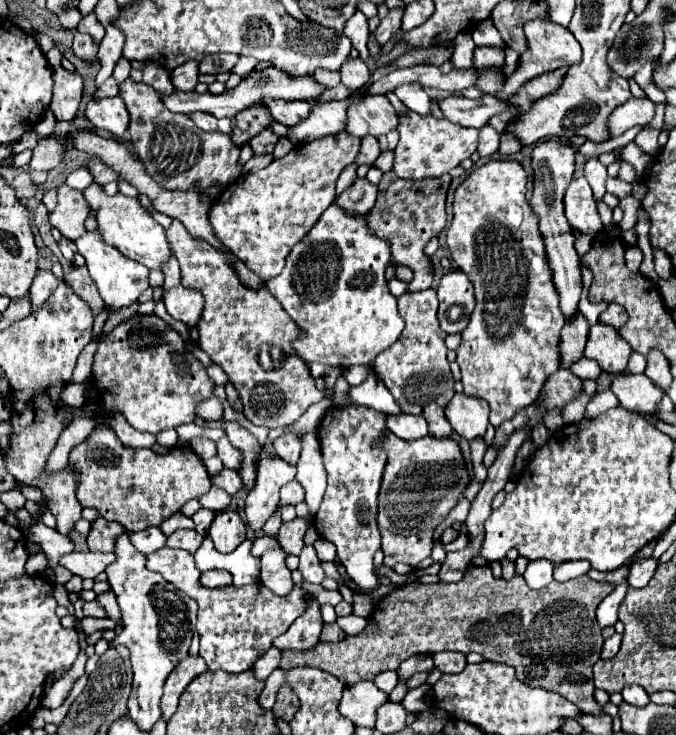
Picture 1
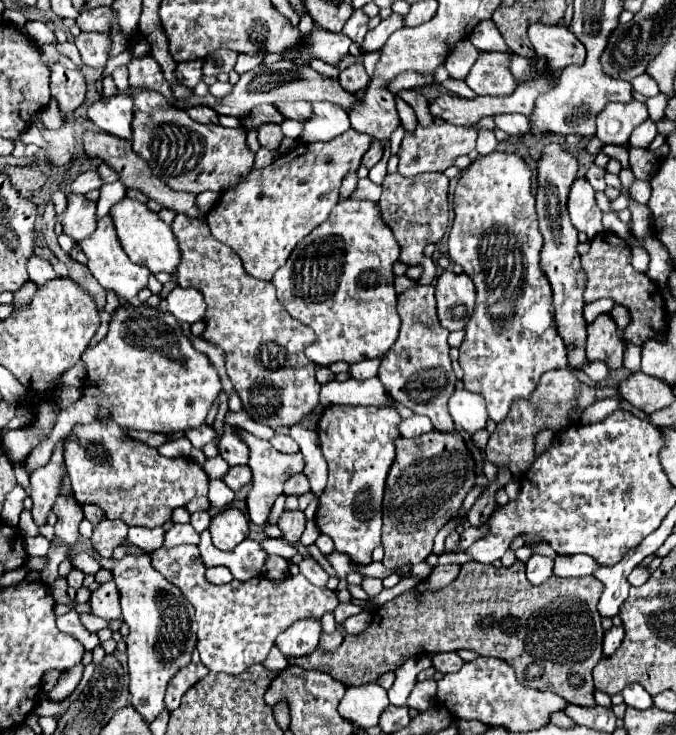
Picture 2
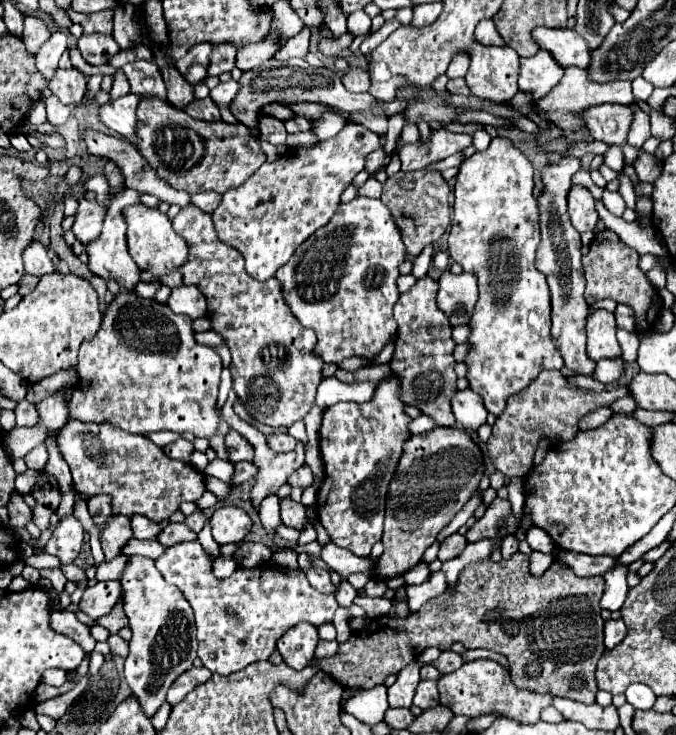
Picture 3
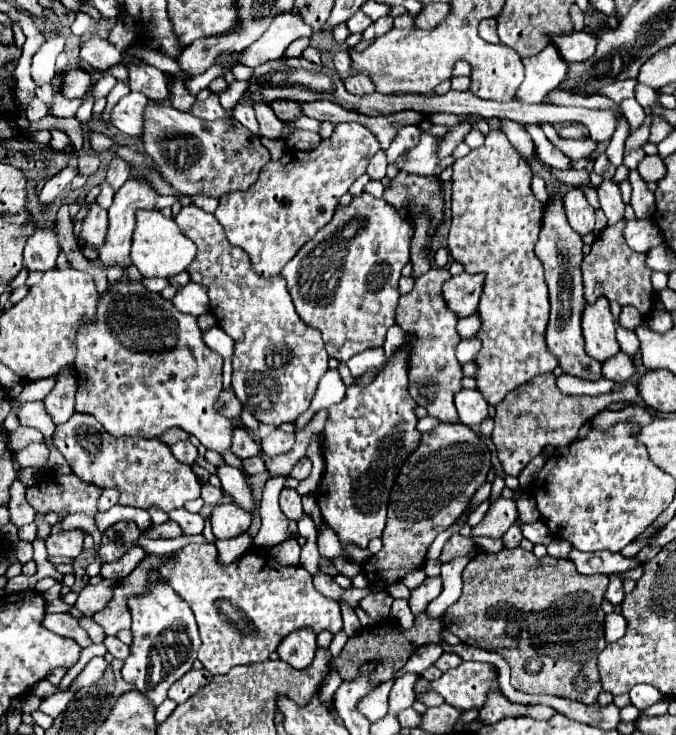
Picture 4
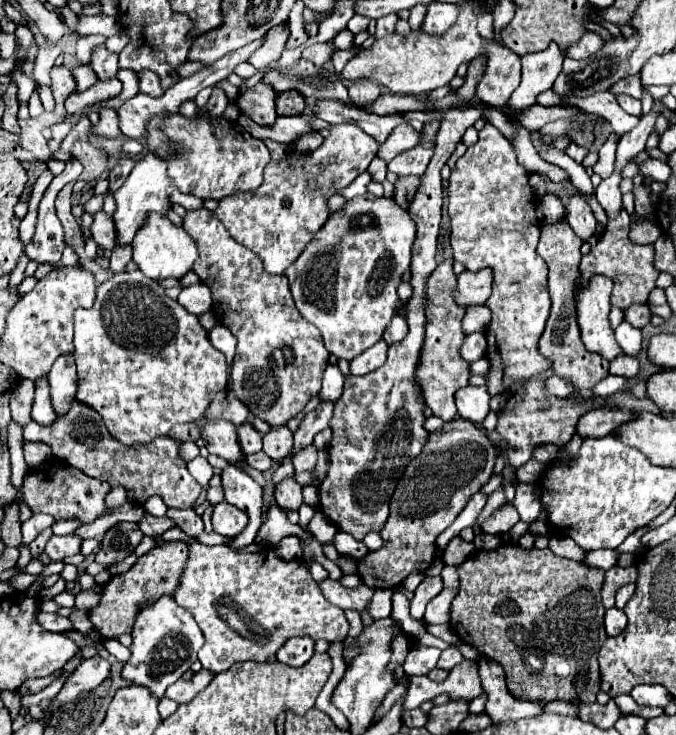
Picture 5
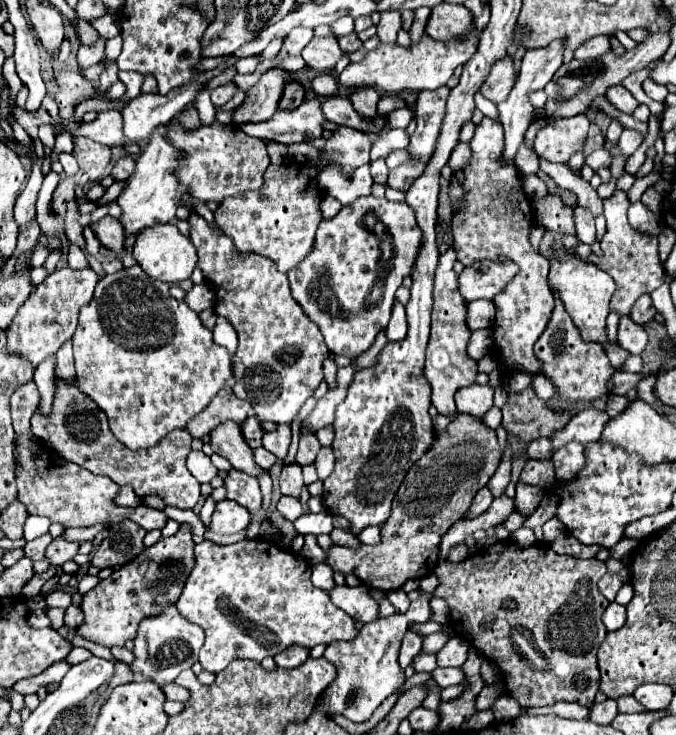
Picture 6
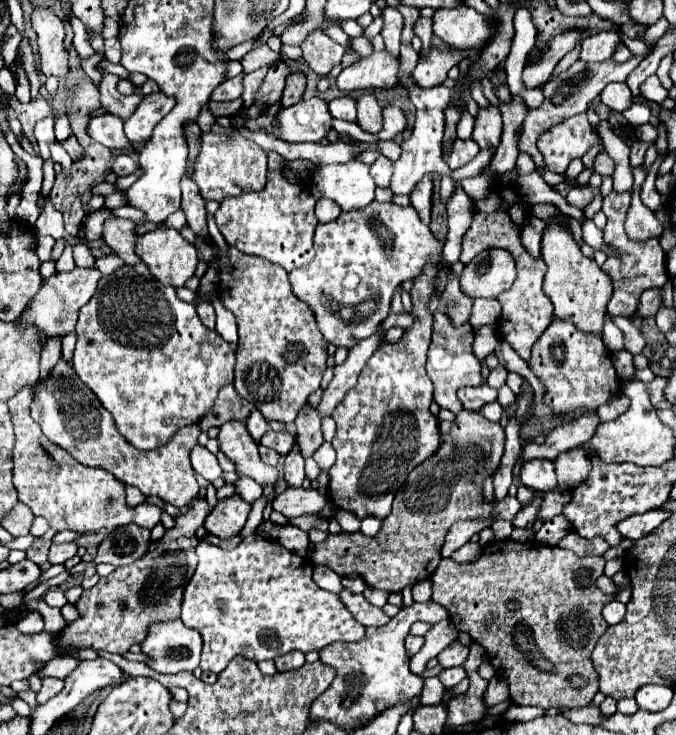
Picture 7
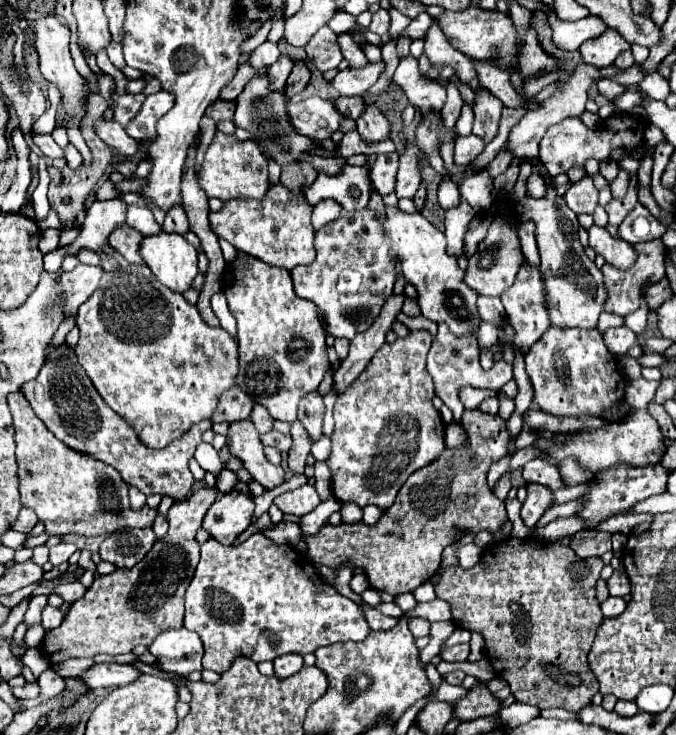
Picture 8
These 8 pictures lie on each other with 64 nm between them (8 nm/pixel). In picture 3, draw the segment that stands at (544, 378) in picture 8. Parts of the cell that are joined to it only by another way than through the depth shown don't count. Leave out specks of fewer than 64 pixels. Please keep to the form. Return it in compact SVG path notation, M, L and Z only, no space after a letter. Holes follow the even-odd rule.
M564 156L560 162L546 164L542 170L542 192L538 196L540 212L540 234L542 242L536 254L538 270L548 278L552 294L552 336L560 348L560 354L566 362L566 368L576 370L582 376L592 376L596 362L586 356L586 316L588 304L584 300L584 272L582 272L582 252L580 252L580 234L574 232L570 216L566 210L566 196L572 188L572 176L580 170L580 160L574 156Z

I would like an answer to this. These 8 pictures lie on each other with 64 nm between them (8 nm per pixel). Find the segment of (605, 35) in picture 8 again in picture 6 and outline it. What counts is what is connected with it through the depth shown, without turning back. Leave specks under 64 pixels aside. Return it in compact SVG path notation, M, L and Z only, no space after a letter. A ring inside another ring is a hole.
M594 36L590 40L586 40L576 52L574 52L574 58L576 60L590 60L590 58L596 58L604 52L610 50L610 38L608 36Z

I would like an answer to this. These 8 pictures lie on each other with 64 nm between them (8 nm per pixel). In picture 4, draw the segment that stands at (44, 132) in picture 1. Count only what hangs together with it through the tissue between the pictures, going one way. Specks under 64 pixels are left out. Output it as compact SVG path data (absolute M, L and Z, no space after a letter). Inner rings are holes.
M56 94L54 102L50 106L50 114L54 118L70 118L70 116L76 114L76 110L80 108L80 104L82 104L82 100L68 100L68 98Z

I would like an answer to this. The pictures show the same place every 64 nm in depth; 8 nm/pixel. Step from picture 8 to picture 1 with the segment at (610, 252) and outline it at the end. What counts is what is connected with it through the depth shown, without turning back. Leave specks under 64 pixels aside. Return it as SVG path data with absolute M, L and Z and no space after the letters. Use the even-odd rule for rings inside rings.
M584 176L574 178L568 184L566 196L564 196L564 212L568 222L582 234L596 236L604 230L596 210L596 202L590 192L590 184L584 180Z

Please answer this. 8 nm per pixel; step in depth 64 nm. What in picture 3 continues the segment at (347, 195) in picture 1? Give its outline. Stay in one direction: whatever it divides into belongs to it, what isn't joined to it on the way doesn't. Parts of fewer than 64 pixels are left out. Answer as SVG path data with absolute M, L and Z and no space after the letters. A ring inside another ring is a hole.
M368 178L368 180L364 182L364 186L358 188L358 196L380 198L380 194L382 194L382 184L380 184L378 180L374 180L374 178Z

